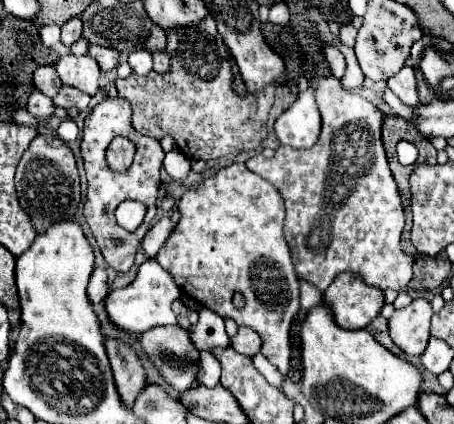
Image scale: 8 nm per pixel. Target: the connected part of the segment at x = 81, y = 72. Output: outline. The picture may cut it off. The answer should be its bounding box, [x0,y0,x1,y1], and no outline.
[56,55,100,95]

